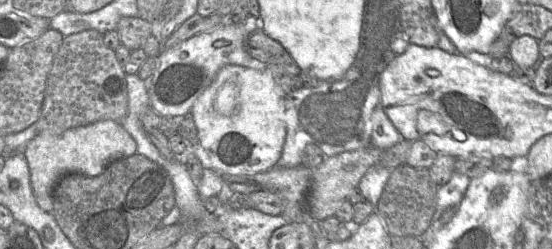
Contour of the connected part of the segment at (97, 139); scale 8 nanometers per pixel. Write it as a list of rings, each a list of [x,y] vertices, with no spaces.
[[[101,120],[66,130],[60,135],[38,134],[26,146],[24,157],[30,170],[30,182],[35,199],[43,211],[53,210],[53,189],[59,179],[69,173],[90,177],[100,175],[115,160],[137,153],[137,144],[123,125],[113,120]]]

